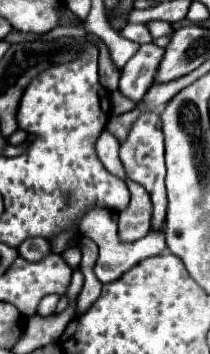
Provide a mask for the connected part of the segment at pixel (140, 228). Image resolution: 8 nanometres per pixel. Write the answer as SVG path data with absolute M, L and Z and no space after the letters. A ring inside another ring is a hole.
M127 180L131 202L123 214L119 214L119 238L121 242L135 242L143 238L151 228L151 198L139 184Z

